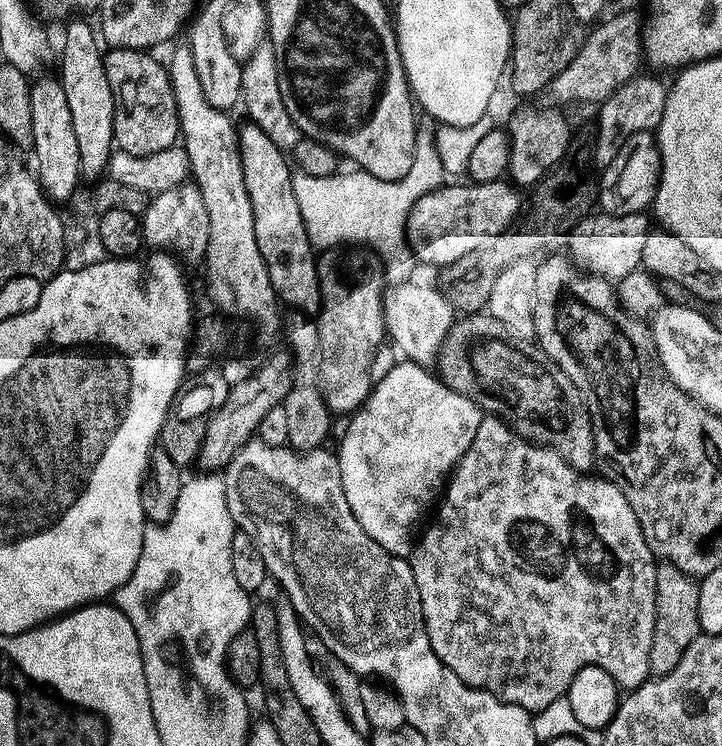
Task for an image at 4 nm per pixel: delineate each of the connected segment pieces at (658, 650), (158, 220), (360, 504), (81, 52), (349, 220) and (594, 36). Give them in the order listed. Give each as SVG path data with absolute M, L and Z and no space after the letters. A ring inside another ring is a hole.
M667 562L657 563L656 570L656 625L648 667L653 677L670 674L670 670L674 670L678 662L682 662L682 654L686 654L690 642L694 642L702 634L698 622L699 583L682 570L678 570L678 566Z
M185 182L174 186L174 190L155 193L148 201L148 209L142 213L142 231L144 244L150 246L149 249L167 252L185 265L199 265L210 238L210 218L206 215L206 202L202 202L202 194L195 182Z
M399 363L381 380L379 377L373 383L372 393L351 413L349 420L352 421L340 440L340 448L338 447L338 459L346 502L350 502L350 510L354 518L358 518L362 530L366 530L368 537L391 555L408 558L414 547L413 541L408 541L412 536L412 527L419 522L420 515L428 507L433 507L434 501L445 487L445 477L474 442L482 413L475 402L458 394L453 388L447 388L444 381L433 375L425 365Z
M72 18L63 25L64 45L60 48L60 72L58 79L62 90L66 90L66 103L70 106L70 118L74 125L74 138L78 142L80 175L85 181L95 182L105 175L108 159L114 151L114 94L110 94L110 82L106 82L106 70L102 48L98 43L98 32L87 24L87 19Z
M413 147L412 165L401 180L385 180L376 184L378 178L368 180L370 174L359 170L337 172L327 177L314 177L297 171L292 177L295 201L302 212L302 222L306 226L306 234L310 238L313 249L331 250L337 246L367 246L380 257L387 279L392 282L408 282L413 279L412 271L418 268L418 261L408 248L408 239L404 237L404 227L408 221L408 211L427 192L441 187L446 173L441 162L432 164L432 160L424 160L420 151ZM352 188L356 188L356 196L352 196ZM360 188L368 188L372 196L384 196L380 204L388 204L384 212L376 212L372 204L372 196L360 196ZM368 204L368 208L364 208Z
M616 12L612 17L610 16L601 19L591 29L593 32L583 37L580 47L566 66L566 70L562 70L562 74L558 74L548 83L546 96L553 100L549 100L553 105L599 105L641 71L640 64L642 65L644 55L641 13Z

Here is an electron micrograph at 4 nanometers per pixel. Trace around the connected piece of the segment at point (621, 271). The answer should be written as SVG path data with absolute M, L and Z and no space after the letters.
M644 212L625 216L596 215L590 214L580 220L567 233L567 255L580 271L590 276L601 276L609 282L626 278L626 274L637 271L642 265L642 249L646 246L646 234L650 231L647 215Z

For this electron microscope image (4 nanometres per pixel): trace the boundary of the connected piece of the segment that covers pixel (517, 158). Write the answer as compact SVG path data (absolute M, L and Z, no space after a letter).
M520 106L512 114L506 131L511 142L510 160L508 162L509 179L520 188L533 187L538 184L556 165L559 165L570 144L570 126L559 109L525 108Z

